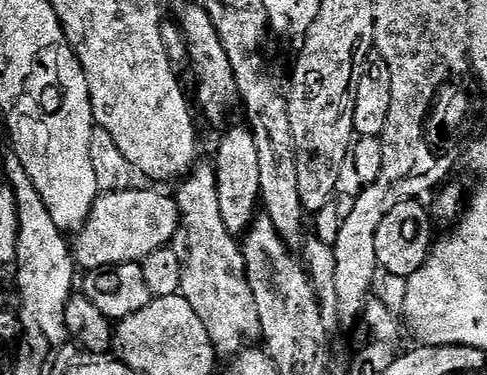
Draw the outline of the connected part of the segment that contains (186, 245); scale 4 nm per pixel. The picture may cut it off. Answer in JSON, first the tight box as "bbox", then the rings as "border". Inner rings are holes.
{"bbox":[170,163,261,358],"border":[[[197,163],[179,181],[178,187],[174,199],[180,208],[180,225],[170,247],[178,254],[182,266],[179,295],[184,296],[186,302],[194,306],[194,314],[202,318],[202,326],[206,326],[206,334],[210,334],[217,357],[231,358],[245,346],[261,339],[258,306],[254,306],[244,253],[237,237],[228,233],[226,222],[222,222],[215,167],[211,163]]]}

